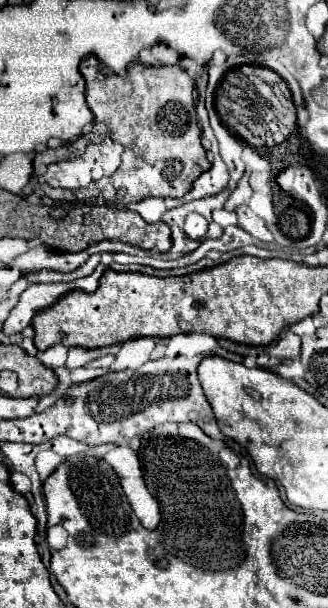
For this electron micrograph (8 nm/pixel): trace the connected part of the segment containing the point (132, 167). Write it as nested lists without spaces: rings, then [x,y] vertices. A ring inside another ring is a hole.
[[[88,55],[80,63],[80,73],[86,79],[86,99],[94,117],[108,129],[112,141],[124,147],[124,153],[122,165],[112,177],[72,191],[74,197],[86,201],[102,193],[106,203],[120,207],[142,201],[144,197],[184,197],[192,181],[210,169],[206,149],[200,143],[200,127],[192,99],[194,79],[178,65],[148,67],[142,63],[130,65],[122,77],[106,75],[94,55]],[[120,189],[124,189],[124,195],[118,195]]]

